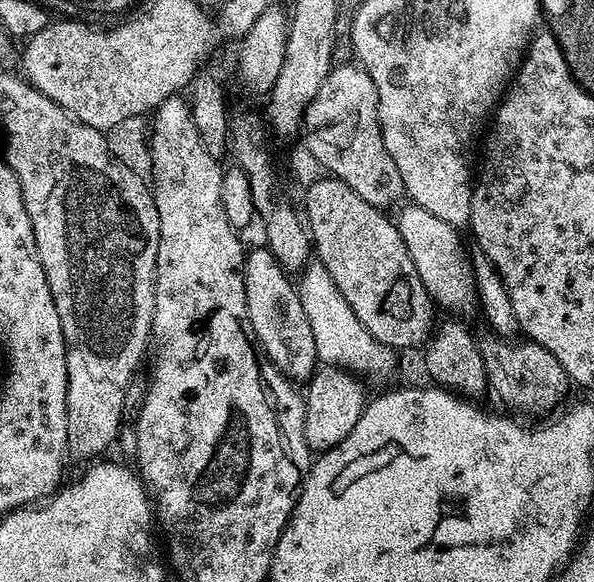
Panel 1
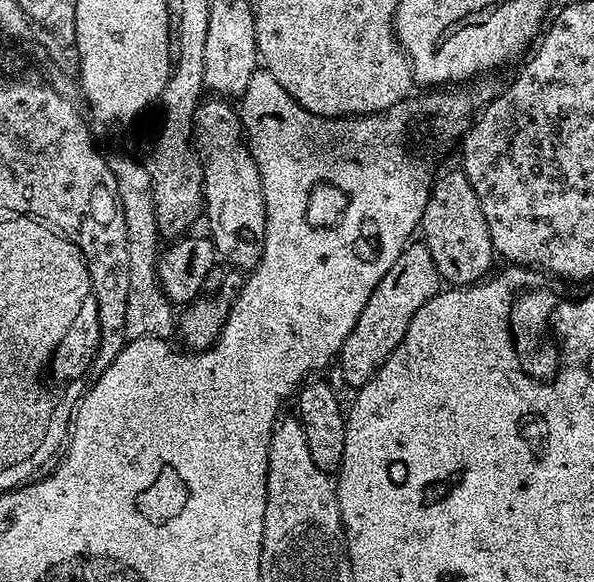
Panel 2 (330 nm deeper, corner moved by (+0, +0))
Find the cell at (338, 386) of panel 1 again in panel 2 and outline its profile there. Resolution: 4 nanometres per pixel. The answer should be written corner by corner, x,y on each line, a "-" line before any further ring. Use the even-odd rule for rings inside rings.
423,242
409,243
403,254
386,270
382,282
374,286
374,294
370,294
370,302
362,306
362,314
358,314
358,322
354,322
354,329
350,337
346,338
340,351
342,374
345,380
360,389
386,362
394,349
402,342
414,314
430,298
434,298
442,291
442,281
438,274
438,266
434,266
434,258
430,258
430,250

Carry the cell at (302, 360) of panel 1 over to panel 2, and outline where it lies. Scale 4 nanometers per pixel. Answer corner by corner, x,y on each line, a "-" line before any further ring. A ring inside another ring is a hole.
208,98
196,109
192,120
192,134
198,145
198,155
204,165
204,208
212,245
221,257
229,260
231,267
237,270
251,270
258,266
264,249
266,234
266,202
262,194
262,178
258,174
258,166
254,162
254,154
248,149
244,134
244,124
240,121
239,111
232,108
227,99

